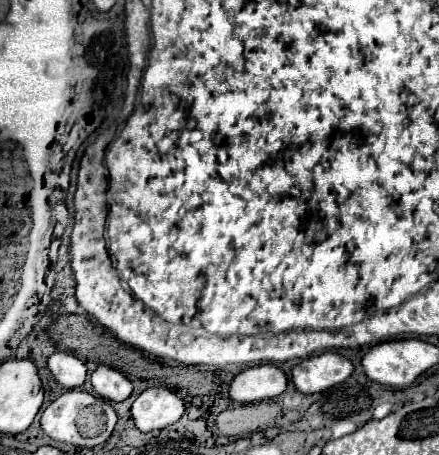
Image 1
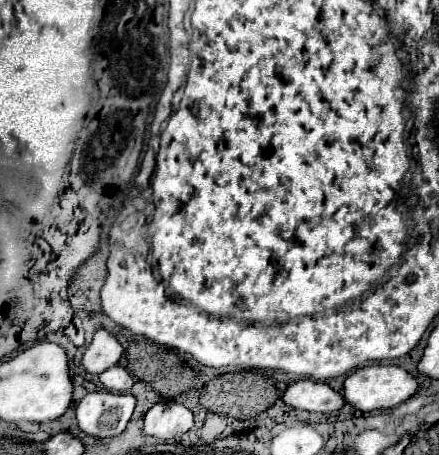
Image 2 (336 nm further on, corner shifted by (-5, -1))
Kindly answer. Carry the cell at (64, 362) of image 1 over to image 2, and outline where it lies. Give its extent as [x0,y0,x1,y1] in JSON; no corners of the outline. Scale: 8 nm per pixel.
[81,329,123,375]

